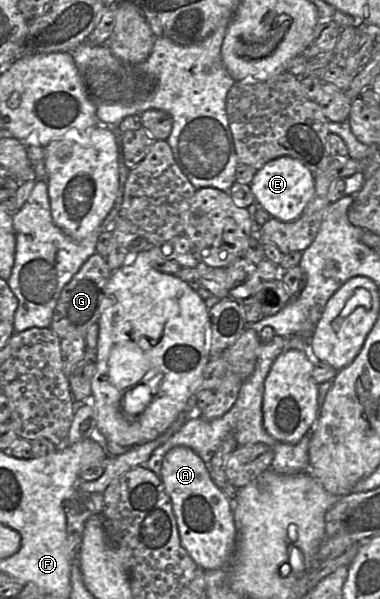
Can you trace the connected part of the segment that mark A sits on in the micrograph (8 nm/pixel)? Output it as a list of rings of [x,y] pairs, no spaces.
[[[176,446],[163,458],[161,477],[176,517],[182,547],[203,570],[224,567],[236,545],[232,503],[212,481],[206,463],[192,449]]]

